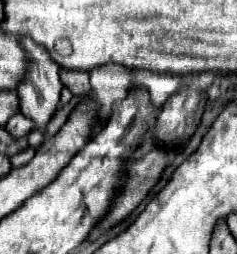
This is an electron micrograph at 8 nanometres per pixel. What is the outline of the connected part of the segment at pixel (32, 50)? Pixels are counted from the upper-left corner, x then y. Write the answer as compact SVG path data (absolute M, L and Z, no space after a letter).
M20 38L20 44L32 58L26 78L18 86L20 112L40 128L50 122L60 106L62 82L58 76L58 64L30 38Z

